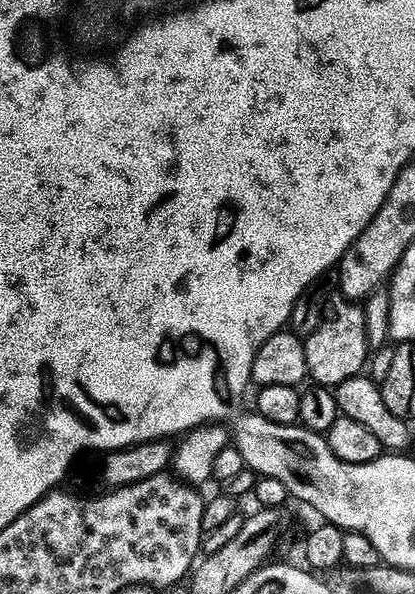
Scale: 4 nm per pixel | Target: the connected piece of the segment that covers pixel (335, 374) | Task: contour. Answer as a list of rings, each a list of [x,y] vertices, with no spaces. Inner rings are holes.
[[[336,297],[329,305],[328,311],[326,307],[326,318],[311,335],[307,336],[304,344],[311,382],[321,387],[335,389],[346,381],[357,378],[370,362],[368,331],[370,324],[365,315],[365,308],[359,302]]]

